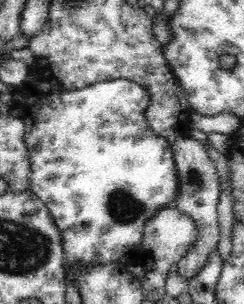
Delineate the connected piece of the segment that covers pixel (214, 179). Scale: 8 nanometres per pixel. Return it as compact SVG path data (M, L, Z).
M189 136L178 139L174 144L173 159L180 179L180 195L174 208L179 209L188 217L194 219L196 227L199 227L199 235L192 245L191 251L184 255L178 262L178 275L182 280L190 281L206 265L210 253L217 249L220 237L217 206L220 200L220 184L218 184L217 170L214 161L208 156L208 151L202 142L196 141Z

